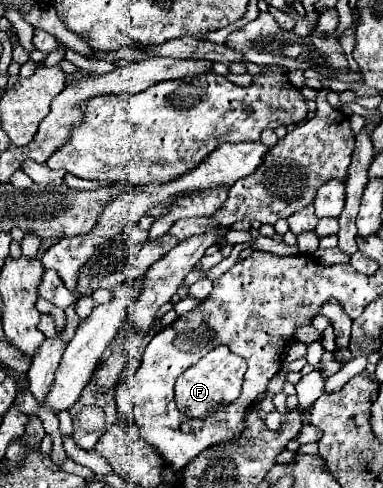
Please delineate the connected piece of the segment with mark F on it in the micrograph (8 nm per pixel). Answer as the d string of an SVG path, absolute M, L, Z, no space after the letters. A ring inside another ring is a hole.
M218 345L208 355L204 355L194 367L186 369L176 381L176 404L180 411L192 417L206 417L218 405L228 405L238 399L242 377L246 373L246 363L238 355L230 353L228 347Z

